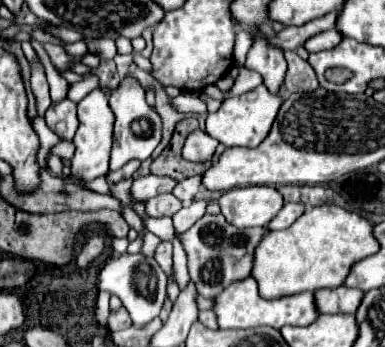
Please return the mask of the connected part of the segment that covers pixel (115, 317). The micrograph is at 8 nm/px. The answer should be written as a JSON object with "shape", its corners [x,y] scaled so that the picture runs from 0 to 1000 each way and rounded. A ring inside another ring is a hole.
{"shape":[[[312,885],[301,902],[286,908],[286,954],[306,954],[306,948],[327,948],[343,937],[343,919],[332,914],[332,896],[322,885]]]}

